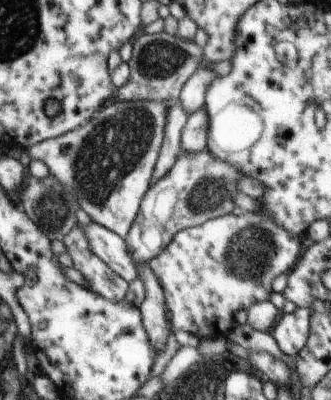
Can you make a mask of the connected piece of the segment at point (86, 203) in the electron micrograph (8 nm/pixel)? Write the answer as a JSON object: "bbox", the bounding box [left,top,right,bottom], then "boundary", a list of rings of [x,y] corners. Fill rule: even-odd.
{"bbox":[28,101,169,238],"boundary":[[[118,101],[105,106],[94,118],[69,133],[39,142],[28,149],[28,156],[42,160],[49,174],[56,176],[64,190],[76,194],[78,206],[95,223],[126,238],[140,214],[141,202],[152,186],[153,173],[159,163],[161,148],[165,142],[166,125],[169,122],[169,102]]]}

